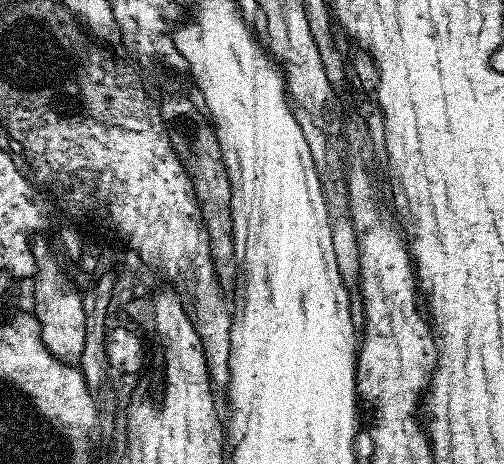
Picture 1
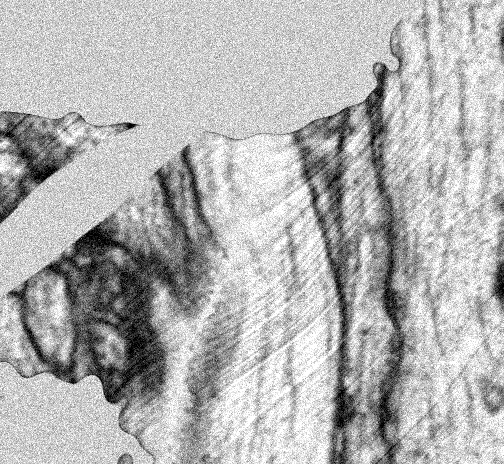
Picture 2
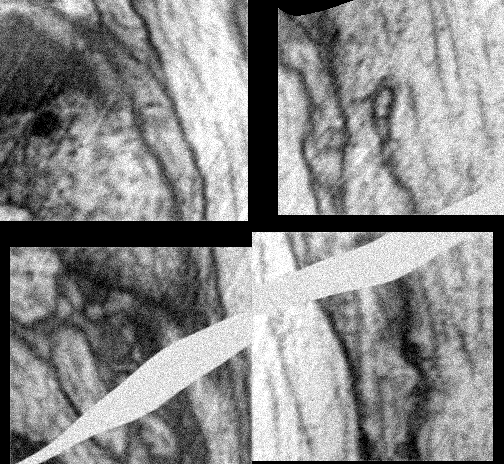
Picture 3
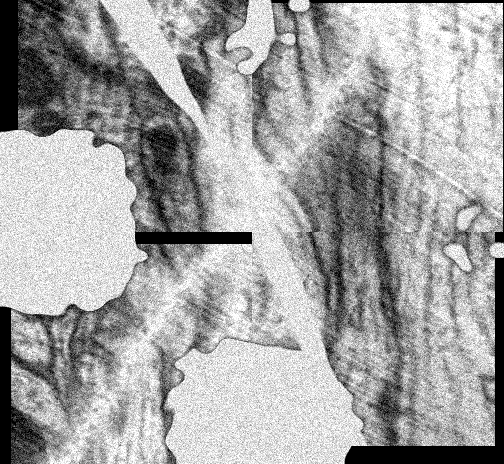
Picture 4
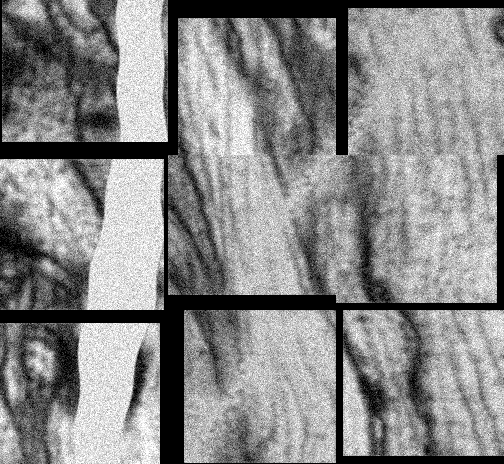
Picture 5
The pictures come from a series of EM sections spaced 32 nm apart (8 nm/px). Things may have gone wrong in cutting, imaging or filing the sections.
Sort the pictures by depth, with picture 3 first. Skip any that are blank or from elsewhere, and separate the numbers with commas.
3, 2, 5, 1, 4

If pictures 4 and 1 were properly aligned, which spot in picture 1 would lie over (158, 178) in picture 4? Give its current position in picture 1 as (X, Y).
(191, 165)

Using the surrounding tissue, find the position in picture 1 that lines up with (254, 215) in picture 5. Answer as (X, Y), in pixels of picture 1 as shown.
(286, 210)

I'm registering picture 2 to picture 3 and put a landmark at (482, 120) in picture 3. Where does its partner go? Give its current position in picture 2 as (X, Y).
(461, 115)

